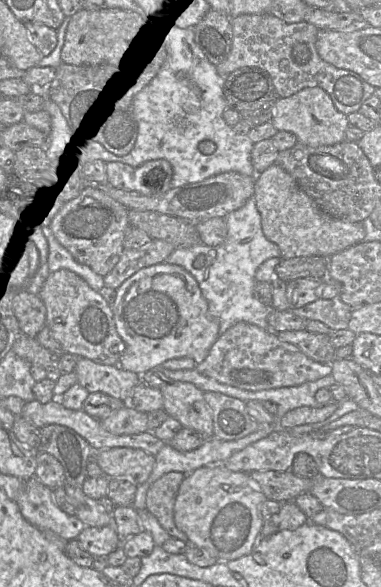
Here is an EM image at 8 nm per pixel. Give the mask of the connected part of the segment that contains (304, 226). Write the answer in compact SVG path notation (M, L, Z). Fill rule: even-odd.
M275 163L256 174L253 199L260 213L263 234L279 247L282 259L330 257L364 240L362 222L347 222L323 213L293 177Z

